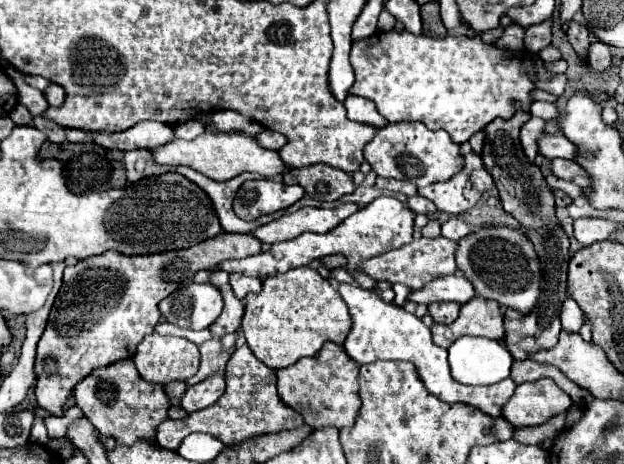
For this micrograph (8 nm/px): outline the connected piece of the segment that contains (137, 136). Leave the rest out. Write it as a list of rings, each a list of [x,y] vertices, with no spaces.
[[[140,121],[134,127],[118,133],[92,133],[94,141],[102,147],[112,147],[120,151],[128,149],[156,149],[158,145],[174,139],[174,131],[170,125],[160,121]]]

